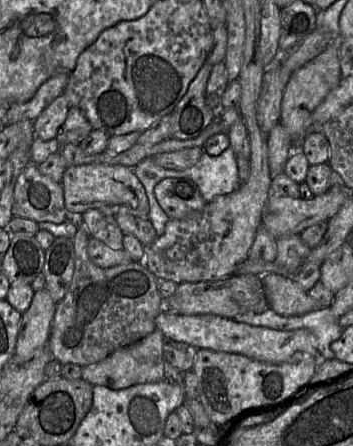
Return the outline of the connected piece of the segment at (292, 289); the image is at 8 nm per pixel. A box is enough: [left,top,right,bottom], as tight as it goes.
[261,273,321,315]

